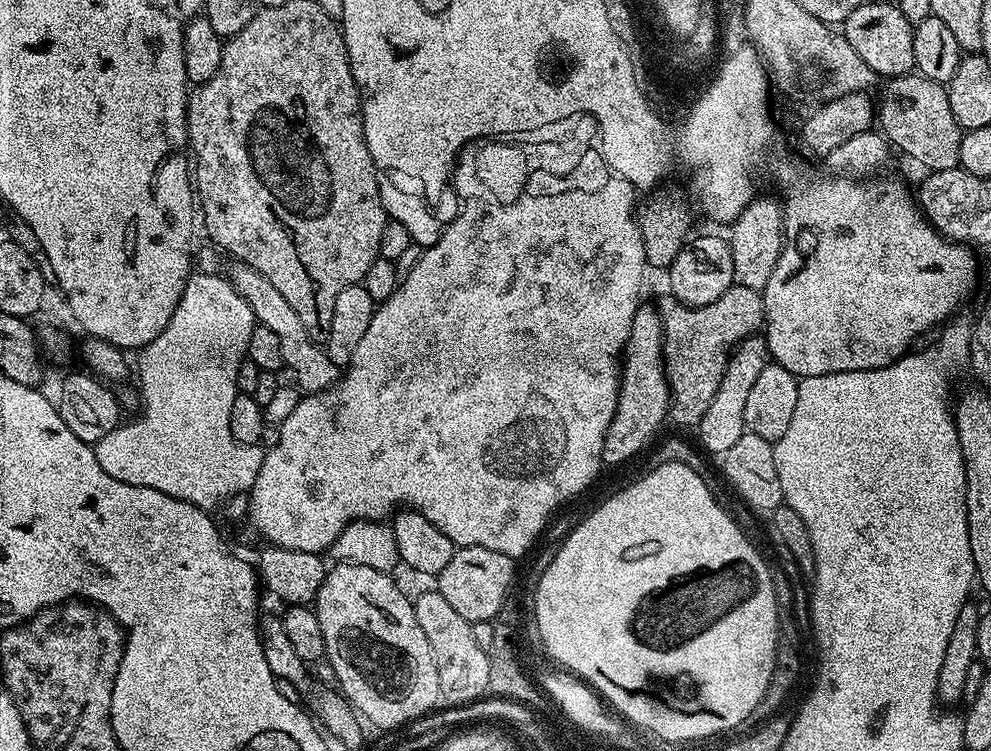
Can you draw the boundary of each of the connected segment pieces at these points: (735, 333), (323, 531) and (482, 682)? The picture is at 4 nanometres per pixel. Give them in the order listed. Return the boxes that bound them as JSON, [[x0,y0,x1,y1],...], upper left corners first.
[[658,283,765,429],[247,178,648,558],[412,590,490,705]]

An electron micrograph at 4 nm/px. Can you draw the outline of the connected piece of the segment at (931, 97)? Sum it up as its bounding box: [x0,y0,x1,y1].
[878,74,964,172]

